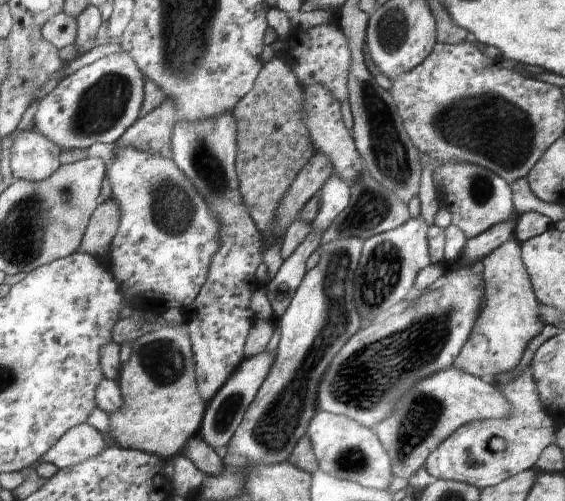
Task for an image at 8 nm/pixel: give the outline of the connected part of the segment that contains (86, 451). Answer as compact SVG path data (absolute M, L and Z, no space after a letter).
M81 424L70 428L54 447L38 462L49 462L59 470L98 458L106 451L106 439L94 427Z

